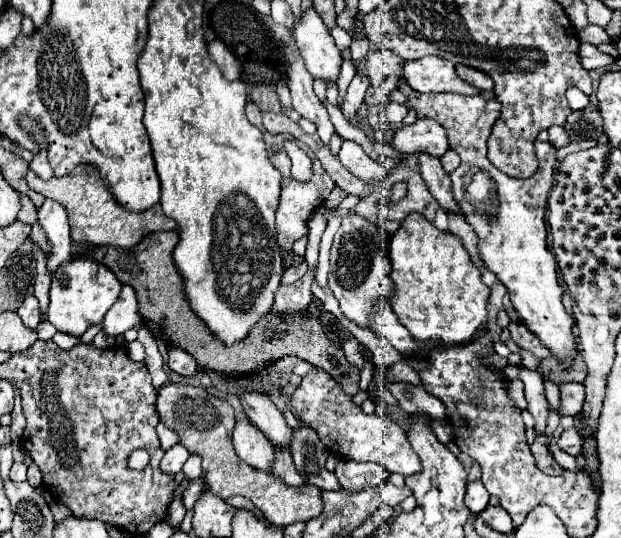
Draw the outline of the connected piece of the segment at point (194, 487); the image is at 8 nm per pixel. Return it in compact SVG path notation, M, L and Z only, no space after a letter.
M195 479L187 485L187 489L183 493L183 505L187 511L193 511L193 505L201 497L201 493L203 493L203 479Z

